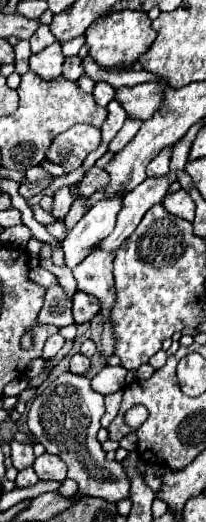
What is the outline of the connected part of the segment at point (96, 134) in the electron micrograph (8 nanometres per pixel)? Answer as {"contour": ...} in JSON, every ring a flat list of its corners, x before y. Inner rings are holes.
{"contour":[[73,126,59,134,47,154,49,162,65,166,65,172,71,172,81,166,83,158,101,146,101,130,93,126]]}

